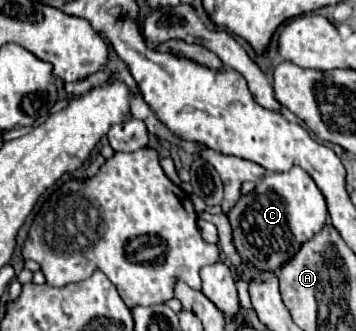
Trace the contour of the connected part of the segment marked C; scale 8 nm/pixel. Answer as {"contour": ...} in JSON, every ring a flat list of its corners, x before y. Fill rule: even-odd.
{"contour":[[291,168,287,172,279,172,279,174,267,174,253,192,241,196,237,200,237,204,225,214,231,230,233,230,233,244,241,256,243,262,247,262,249,266,257,268,257,270,265,270,265,272,273,272,277,274,297,252,299,248,311,240,317,232,321,232,321,228,327,224,327,204,323,200,323,194,319,192,317,184,311,180,311,176,307,176,307,172,303,172,303,168]]}

